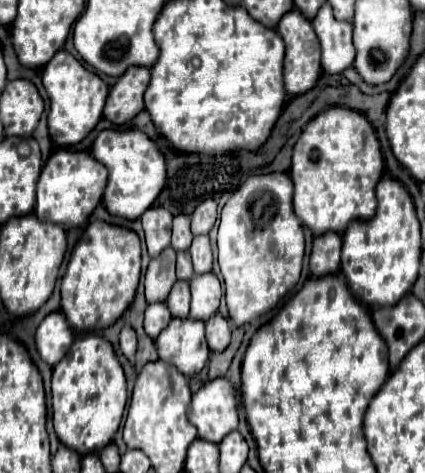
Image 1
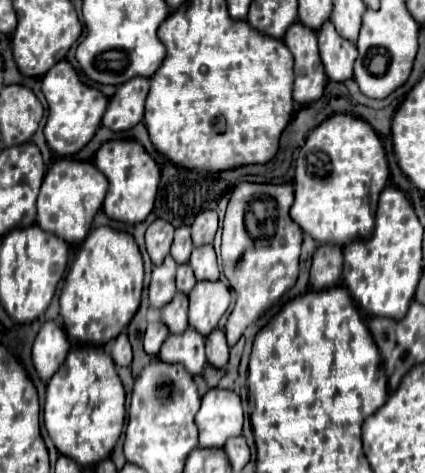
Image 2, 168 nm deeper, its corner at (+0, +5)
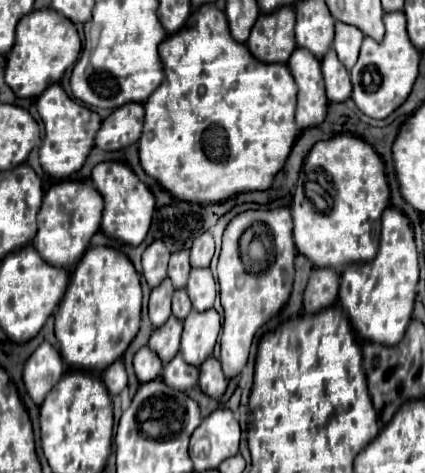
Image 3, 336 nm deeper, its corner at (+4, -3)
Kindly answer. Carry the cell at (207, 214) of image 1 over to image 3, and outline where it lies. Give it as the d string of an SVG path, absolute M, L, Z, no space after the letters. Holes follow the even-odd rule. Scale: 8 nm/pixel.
M206 232L194 240L194 246L190 250L190 264L192 268L208 268L212 256L214 256L214 238L210 232Z

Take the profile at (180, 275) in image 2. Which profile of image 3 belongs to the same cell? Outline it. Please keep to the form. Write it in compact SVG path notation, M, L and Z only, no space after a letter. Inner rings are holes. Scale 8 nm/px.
M176 290L174 292L174 298L172 298L172 314L178 318L178 320L184 320L192 310L192 304L190 304L190 298L186 294L186 290Z

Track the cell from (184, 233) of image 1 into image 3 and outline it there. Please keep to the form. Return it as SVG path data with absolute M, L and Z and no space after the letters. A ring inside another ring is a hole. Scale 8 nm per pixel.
M180 250L174 252L170 258L170 268L168 268L168 278L172 280L174 288L186 288L188 282L188 274L190 274L190 260L188 260L188 252Z

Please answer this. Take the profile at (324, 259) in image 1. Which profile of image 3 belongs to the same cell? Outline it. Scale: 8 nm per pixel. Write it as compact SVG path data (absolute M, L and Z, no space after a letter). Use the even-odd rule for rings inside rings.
M314 268L304 290L304 312L316 314L336 304L340 276L332 268Z

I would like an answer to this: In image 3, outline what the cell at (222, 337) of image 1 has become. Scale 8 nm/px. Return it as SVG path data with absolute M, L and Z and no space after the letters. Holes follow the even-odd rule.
M208 358L200 366L200 390L210 398L220 398L226 392L226 378L222 374L222 366L216 358Z

